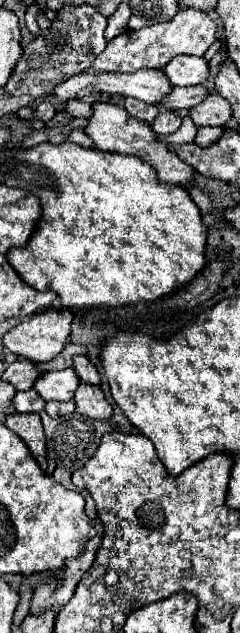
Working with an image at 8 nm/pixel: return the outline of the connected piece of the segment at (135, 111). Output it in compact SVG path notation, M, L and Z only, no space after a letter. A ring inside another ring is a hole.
M125 99L125 109L131 117L135 117L139 121L147 121L147 123L153 123L153 119L159 113L157 105L149 105L149 103L143 103L139 99Z

